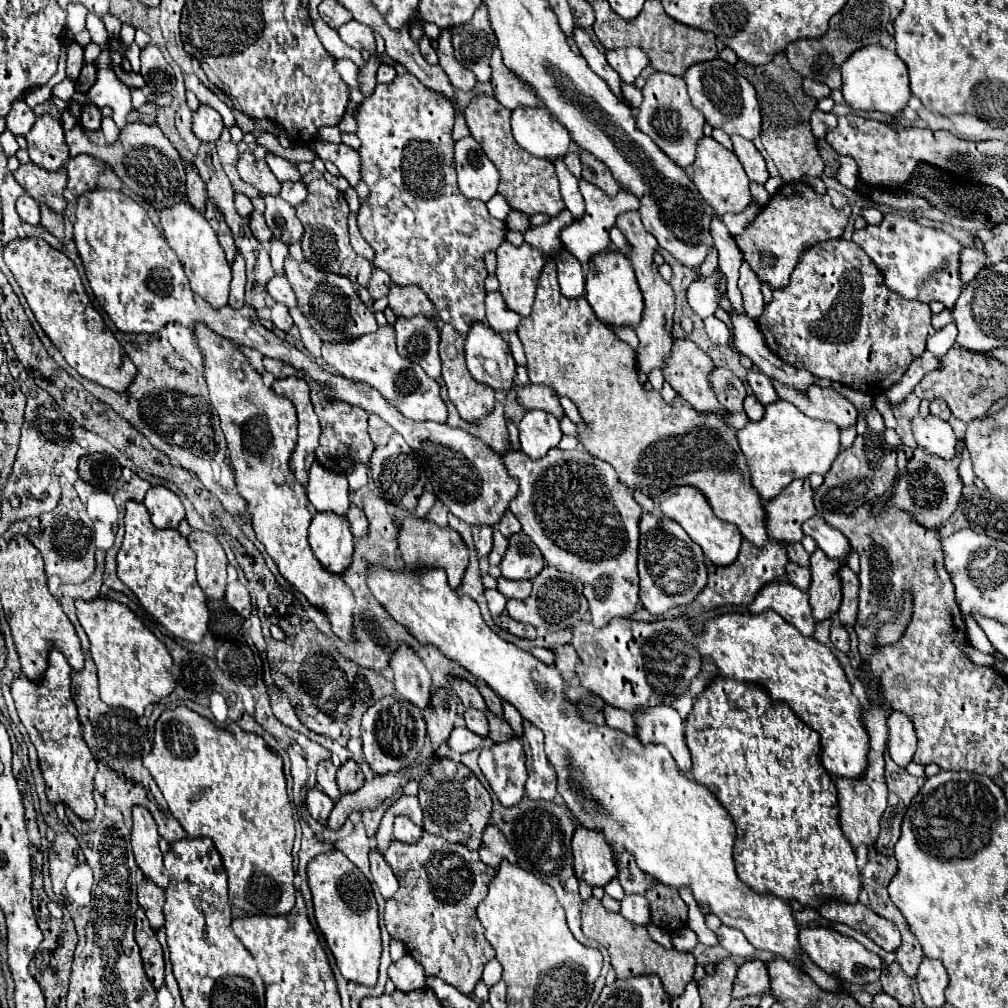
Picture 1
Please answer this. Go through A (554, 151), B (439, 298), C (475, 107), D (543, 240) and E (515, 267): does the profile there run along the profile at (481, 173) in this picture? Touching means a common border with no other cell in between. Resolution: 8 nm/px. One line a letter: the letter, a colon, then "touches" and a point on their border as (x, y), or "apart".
A: apart
B: touches (456, 180)
C: touches (489, 160)
D: apart
E: apart

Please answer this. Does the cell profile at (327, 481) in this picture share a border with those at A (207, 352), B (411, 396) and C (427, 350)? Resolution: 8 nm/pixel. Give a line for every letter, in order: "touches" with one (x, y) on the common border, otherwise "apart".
A: touches (306, 494)
B: apart
C: apart

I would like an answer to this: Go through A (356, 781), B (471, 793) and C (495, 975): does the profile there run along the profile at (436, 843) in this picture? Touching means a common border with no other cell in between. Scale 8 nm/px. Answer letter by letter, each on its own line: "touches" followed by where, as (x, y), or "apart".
A: apart
B: touches (449, 841)
C: touches (484, 967)

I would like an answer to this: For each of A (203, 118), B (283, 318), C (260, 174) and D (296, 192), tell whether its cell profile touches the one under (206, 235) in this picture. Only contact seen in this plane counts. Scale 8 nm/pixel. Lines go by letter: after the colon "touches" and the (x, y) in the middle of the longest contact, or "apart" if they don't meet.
A: apart
B: apart
C: apart
D: apart

